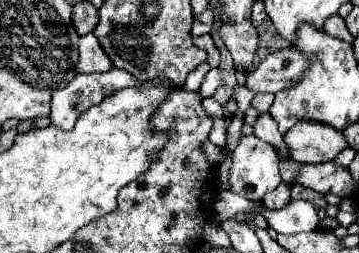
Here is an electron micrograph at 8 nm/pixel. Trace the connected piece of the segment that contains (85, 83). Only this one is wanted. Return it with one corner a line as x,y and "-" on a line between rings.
112,67
106,73
78,73
66,87
52,93
50,119
60,129
72,129
78,115
98,105
110,93
140,85
130,73

